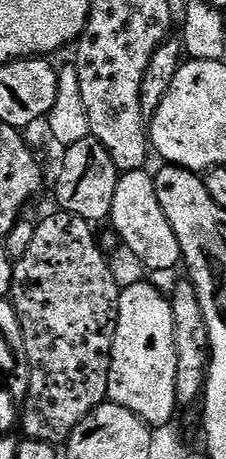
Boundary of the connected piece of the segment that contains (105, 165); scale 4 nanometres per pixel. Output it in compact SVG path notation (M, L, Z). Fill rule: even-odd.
M92 135L67 147L62 154L62 165L59 166L58 177L54 180L57 207L91 222L109 221L112 201L116 195L116 182L120 175L116 162L112 162L112 154L108 154L108 150L104 150L102 143Z

